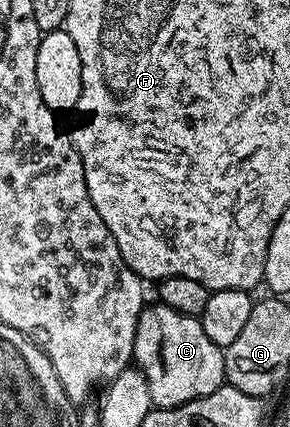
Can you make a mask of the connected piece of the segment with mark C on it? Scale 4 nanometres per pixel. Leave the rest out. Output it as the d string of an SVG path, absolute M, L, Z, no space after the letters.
M160 304L146 305L133 345L136 369L145 373L154 407L172 408L215 392L225 382L225 351L203 332L200 318L183 316Z

